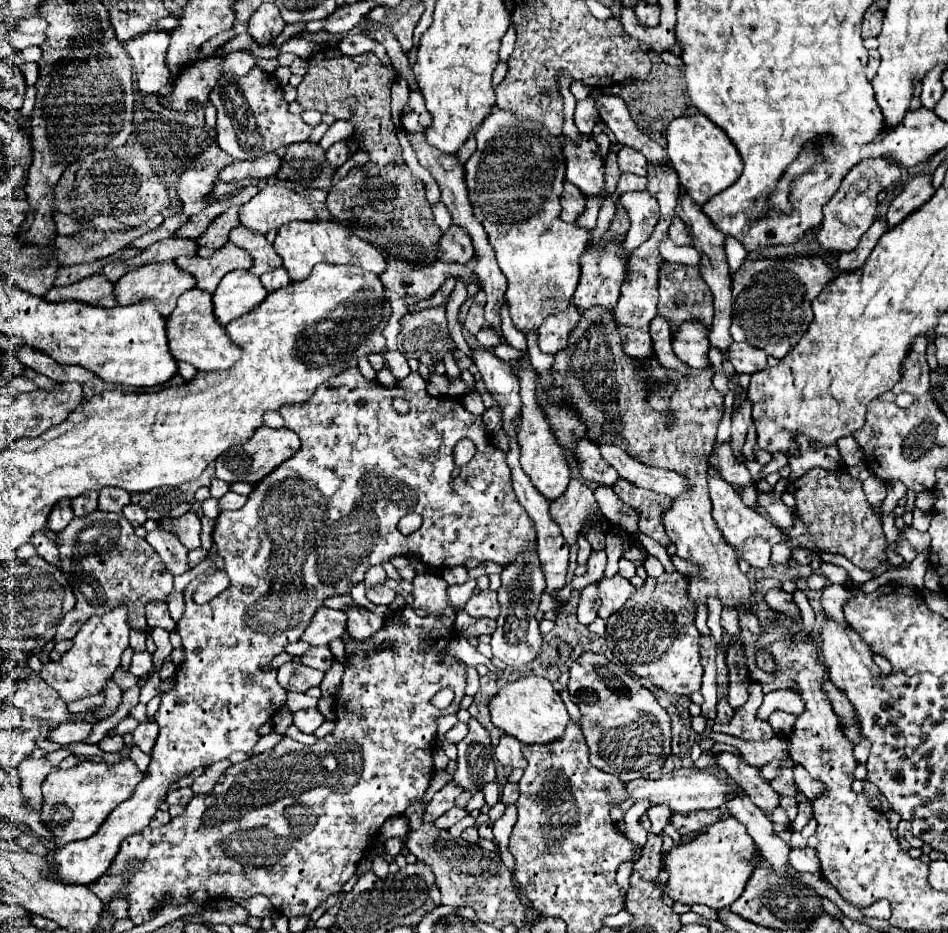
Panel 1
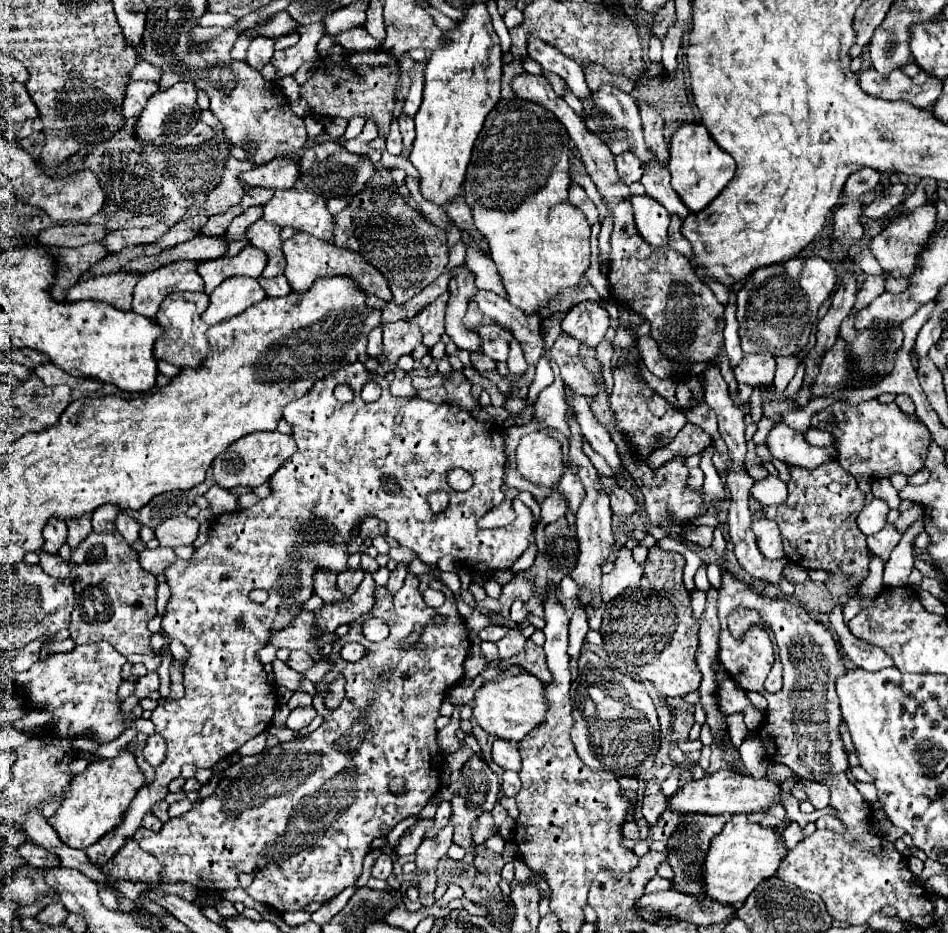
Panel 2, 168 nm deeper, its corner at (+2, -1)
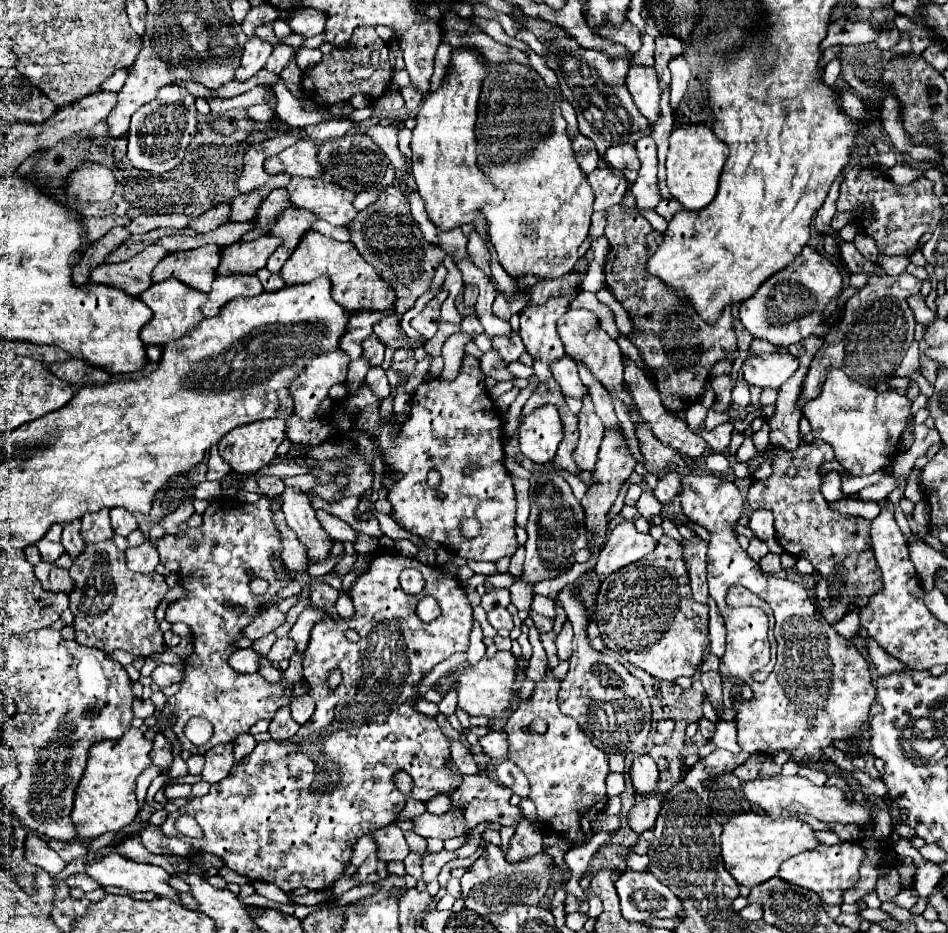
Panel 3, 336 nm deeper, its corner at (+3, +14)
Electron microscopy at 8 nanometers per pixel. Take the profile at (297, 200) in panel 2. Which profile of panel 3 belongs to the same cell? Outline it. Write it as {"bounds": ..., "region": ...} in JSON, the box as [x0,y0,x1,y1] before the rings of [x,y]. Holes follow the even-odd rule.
{"bounds":[287,178,357,226],"region":[[[291,178],[287,192],[293,206],[305,208],[333,226],[347,226],[357,214],[351,204],[353,192],[335,182],[323,182],[319,178]]]}

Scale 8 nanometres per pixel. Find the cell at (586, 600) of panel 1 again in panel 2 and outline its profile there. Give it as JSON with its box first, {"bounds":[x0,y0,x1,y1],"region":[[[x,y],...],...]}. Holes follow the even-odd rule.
{"bounds":[568,607,588,659],"region":[[[576,607],[570,617],[570,629],[568,629],[568,655],[570,659],[578,659],[582,651],[582,643],[588,633],[588,617],[582,607]]]}

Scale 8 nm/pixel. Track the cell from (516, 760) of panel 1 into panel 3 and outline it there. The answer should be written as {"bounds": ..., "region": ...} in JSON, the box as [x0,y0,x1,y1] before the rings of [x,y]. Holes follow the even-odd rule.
{"bounds":[479,730,509,762],"region":[[[491,730],[487,736],[479,738],[479,744],[483,746],[483,752],[485,752],[493,762],[503,762],[503,760],[509,758],[507,732],[503,732],[503,730]]]}

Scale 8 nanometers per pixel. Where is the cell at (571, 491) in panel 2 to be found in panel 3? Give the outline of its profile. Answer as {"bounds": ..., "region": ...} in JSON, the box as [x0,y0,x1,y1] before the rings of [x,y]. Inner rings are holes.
{"bounds":[573,398,603,470],"region":[[[587,398],[587,404],[583,404],[579,412],[579,444],[573,450],[573,460],[579,470],[595,470],[597,464],[597,452],[599,444],[603,440],[603,422],[593,410],[591,400]]]}

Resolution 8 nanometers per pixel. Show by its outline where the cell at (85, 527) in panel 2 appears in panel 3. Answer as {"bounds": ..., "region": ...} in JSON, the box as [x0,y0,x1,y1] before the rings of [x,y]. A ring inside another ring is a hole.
{"bounds":[61,518,85,558],"region":[[[81,518],[63,526],[63,538],[61,538],[61,542],[63,542],[65,550],[71,554],[71,558],[75,558],[83,550],[85,542],[81,538]]]}

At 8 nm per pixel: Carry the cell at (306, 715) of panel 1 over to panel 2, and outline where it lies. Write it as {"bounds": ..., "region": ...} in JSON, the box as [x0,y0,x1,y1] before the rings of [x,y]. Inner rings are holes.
{"bounds":[286,707,316,731],"region":[[[296,707],[290,715],[288,715],[288,721],[286,721],[286,727],[292,729],[292,731],[300,731],[304,727],[308,727],[312,723],[312,719],[316,717],[316,711],[314,707]]]}

